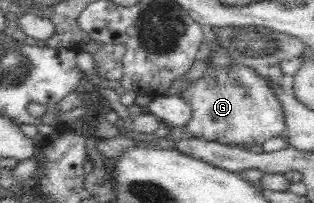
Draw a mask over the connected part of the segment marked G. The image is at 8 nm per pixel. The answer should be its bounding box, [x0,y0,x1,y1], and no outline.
[181,63,286,147]

